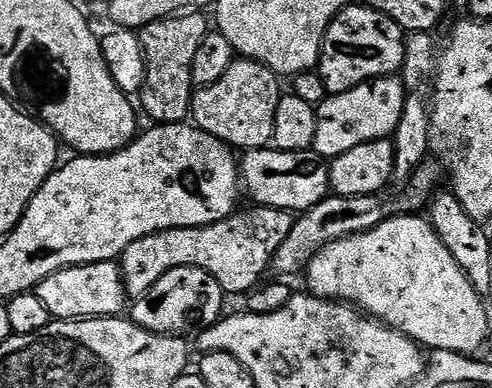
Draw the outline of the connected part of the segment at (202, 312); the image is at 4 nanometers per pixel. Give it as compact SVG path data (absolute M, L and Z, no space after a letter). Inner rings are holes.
M186 266L173 268L145 292L145 296L134 299L129 306L130 321L154 334L173 334L187 336L204 326L212 326L224 317L223 298L225 292L221 284L209 272L201 268ZM131 310L131 314L130 314Z

